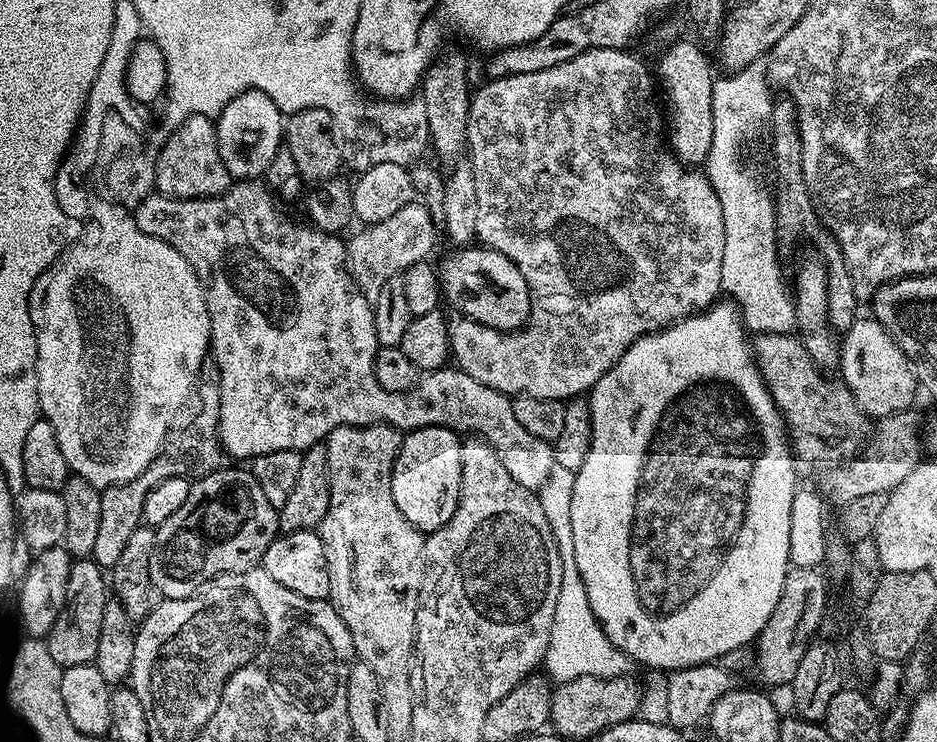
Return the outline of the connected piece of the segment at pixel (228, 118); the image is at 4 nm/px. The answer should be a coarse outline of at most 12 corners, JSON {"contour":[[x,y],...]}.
{"contour":[[262,90],[238,94],[214,120],[233,181],[267,173],[285,113]]}

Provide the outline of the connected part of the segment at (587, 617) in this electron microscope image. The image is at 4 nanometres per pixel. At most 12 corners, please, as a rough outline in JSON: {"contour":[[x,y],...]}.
{"contour":[[575,472],[538,490],[562,558],[543,671],[557,685],[628,676],[574,562]]}

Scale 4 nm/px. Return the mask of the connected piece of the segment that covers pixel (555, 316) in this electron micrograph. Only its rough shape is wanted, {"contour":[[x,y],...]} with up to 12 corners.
{"contour":[[623,48],[471,93],[506,397],[591,392],[721,295],[722,207]]}

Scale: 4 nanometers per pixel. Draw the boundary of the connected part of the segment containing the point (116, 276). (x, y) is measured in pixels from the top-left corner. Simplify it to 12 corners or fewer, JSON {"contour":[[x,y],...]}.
{"contour":[[119,202],[34,282],[40,416],[138,478],[194,396],[204,288]]}

